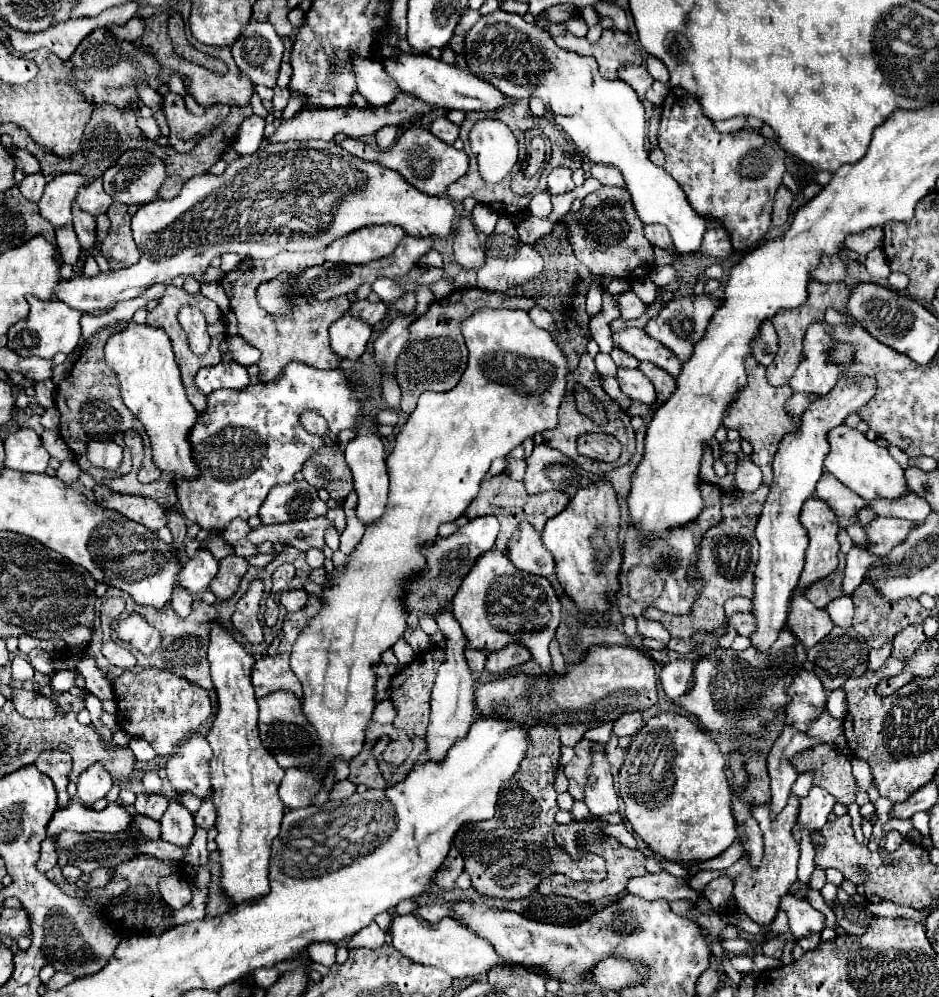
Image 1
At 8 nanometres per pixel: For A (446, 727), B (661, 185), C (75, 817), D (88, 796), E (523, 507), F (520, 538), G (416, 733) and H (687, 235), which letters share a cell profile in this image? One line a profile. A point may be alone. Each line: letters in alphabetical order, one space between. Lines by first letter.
A
B H
C
D
E
F
G

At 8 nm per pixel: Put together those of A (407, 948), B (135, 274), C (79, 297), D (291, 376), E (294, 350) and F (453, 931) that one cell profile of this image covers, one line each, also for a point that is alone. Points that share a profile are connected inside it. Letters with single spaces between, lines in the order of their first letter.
A F
B C
D
E

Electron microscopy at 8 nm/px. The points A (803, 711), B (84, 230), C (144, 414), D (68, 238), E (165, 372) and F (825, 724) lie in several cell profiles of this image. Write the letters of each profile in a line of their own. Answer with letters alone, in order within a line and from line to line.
A
B
C E
D
F

